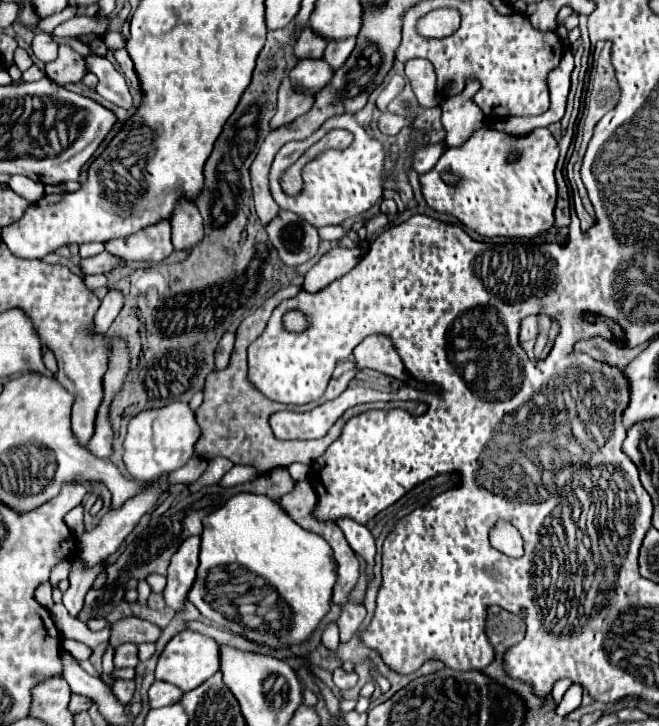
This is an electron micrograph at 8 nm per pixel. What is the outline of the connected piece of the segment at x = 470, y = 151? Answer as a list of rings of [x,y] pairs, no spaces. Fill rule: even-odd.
[[[479,128],[479,130],[475,130],[461,146],[453,146],[453,148],[445,148],[445,152],[441,154],[441,158],[439,158],[439,162],[427,172],[427,174],[423,174],[421,178],[419,178],[419,182],[421,182],[421,192],[423,192],[423,198],[425,198],[425,202],[427,202],[427,206],[431,208],[431,210],[437,210],[437,212],[445,212],[445,214],[451,214],[451,216],[455,216],[455,218],[459,218],[467,228],[471,228],[471,230],[475,230],[477,234],[481,234],[481,236],[509,236],[509,238],[533,238],[533,236],[537,236],[537,234],[541,234],[541,232],[545,232],[545,228],[551,228],[551,224],[553,224],[553,208],[555,208],[555,198],[557,198],[557,184],[555,184],[555,176],[553,176],[553,172],[555,172],[555,164],[557,164],[557,160],[559,160],[559,144],[557,144],[557,140],[553,138],[553,134],[547,130],[547,128],[537,128],[537,130],[533,130],[533,132],[529,132],[529,134],[525,134],[525,136],[509,136],[509,134],[505,134],[505,132],[501,132],[501,130],[493,130],[493,128]],[[511,150],[519,150],[519,156],[515,158],[515,160],[511,160],[509,156],[511,156]],[[443,172],[449,172],[449,174],[453,174],[453,176],[457,176],[457,184],[445,184],[443,182],[443,178],[441,178],[441,174]]]

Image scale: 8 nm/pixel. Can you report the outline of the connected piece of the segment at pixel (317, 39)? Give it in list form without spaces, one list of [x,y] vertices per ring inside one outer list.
[[[305,28],[301,34],[299,34],[299,38],[297,38],[297,42],[295,42],[295,48],[293,48],[293,52],[295,52],[295,58],[313,58],[313,60],[317,60],[317,58],[321,58],[323,56],[323,50],[325,50],[325,40],[321,38],[321,36],[317,36],[315,32],[311,32],[311,28]]]

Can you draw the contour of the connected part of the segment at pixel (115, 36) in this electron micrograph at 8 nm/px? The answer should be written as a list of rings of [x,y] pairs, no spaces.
[[[108,31],[104,37],[104,43],[108,49],[121,49],[125,46],[125,40],[118,32]]]

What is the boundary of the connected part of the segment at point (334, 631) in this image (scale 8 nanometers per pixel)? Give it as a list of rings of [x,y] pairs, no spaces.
[[[329,622],[323,630],[323,636],[321,636],[323,644],[329,648],[329,650],[337,650],[337,644],[339,644],[339,628],[337,628],[337,622]]]

